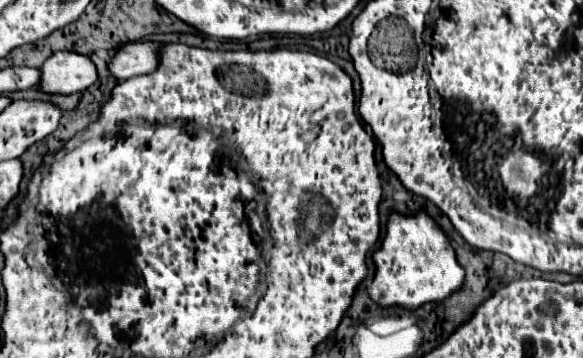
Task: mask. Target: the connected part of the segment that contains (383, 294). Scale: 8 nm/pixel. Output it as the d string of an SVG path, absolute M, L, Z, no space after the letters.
M393 210L387 216L387 230L393 230L393 242L381 242L381 248L373 252L375 276L367 286L367 294L373 302L383 308L403 306L405 310L417 310L427 302L445 300L453 292L459 292L459 288L463 288L465 270L457 262L447 234L443 230L429 228L439 228L439 224L423 210L419 210L417 214L399 214Z

